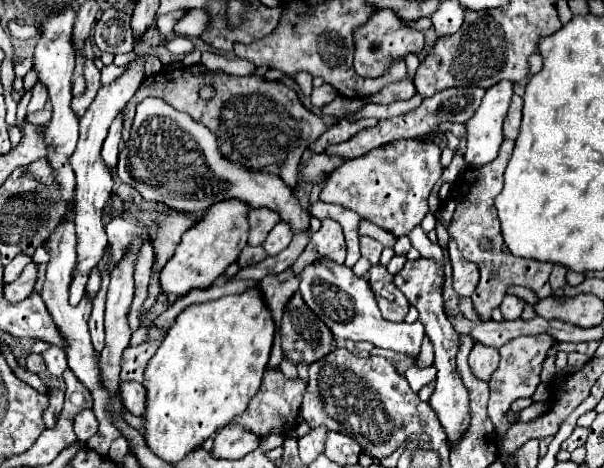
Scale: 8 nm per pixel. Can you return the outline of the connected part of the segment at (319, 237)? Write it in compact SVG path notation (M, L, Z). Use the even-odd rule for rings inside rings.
M324 219L322 227L316 233L312 233L308 247L298 257L298 261L292 265L294 273L300 275L302 267L306 263L314 261L316 257L330 257L336 263L344 263L344 259L346 259L344 233L340 231L340 223L336 223L334 219Z

